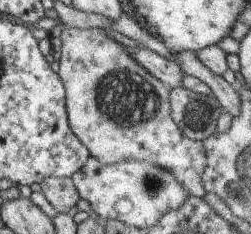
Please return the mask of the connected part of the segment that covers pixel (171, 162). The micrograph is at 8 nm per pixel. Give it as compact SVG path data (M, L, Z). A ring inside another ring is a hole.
M64 26L59 38L61 46L56 75L64 88L66 120L70 131L86 148L88 155L98 160L100 165L116 164L122 160L156 164L158 168L168 170L188 195L203 199L206 193L200 184L200 176L204 172L204 146L202 141L189 140L180 134L178 126L170 118L169 90L142 66L138 66L128 50L108 38L104 30Z

